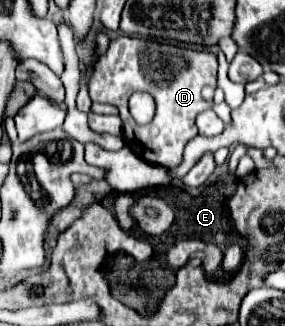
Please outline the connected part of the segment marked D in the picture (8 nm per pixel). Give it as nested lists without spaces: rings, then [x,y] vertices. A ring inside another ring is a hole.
[[[119,35],[95,63],[89,79],[89,97],[93,103],[109,103],[119,109],[123,119],[123,139],[135,153],[149,163],[171,169],[181,165],[185,145],[197,135],[195,117],[213,105],[215,87],[217,55]],[[135,91],[149,91],[157,99],[157,115],[151,125],[139,127],[127,109],[127,101]]]

